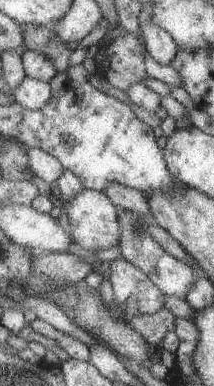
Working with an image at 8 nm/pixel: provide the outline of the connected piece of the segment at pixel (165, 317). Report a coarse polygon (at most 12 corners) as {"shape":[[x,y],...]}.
{"shape":[[163,308],[128,321],[153,346],[175,331],[177,317]]}

